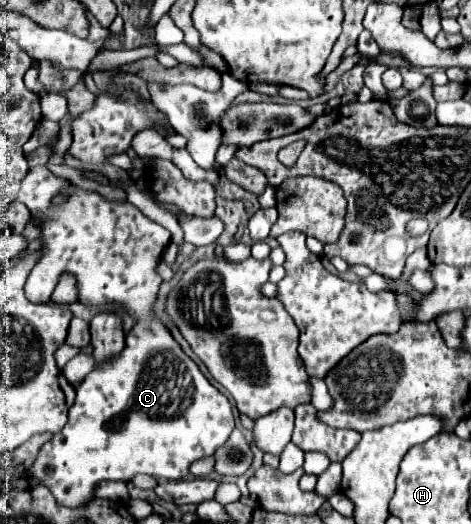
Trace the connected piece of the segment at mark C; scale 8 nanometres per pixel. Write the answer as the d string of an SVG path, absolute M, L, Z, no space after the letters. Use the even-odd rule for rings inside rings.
M46 167L30 169L20 185L18 201L30 209L42 231L42 257L30 271L24 287L26 297L32 303L48 303L60 277L64 273L72 273L76 277L78 303L86 307L118 303L136 319L136 325L126 335L124 351L106 363L100 373L90 373L82 381L76 389L76 401L68 411L68 423L62 433L44 443L38 459L24 477L40 479L52 495L68 507L88 503L92 499L94 485L102 479L130 481L138 473L170 481L186 479L194 461L212 457L214 451L228 441L228 435L234 429L234 415L230 401L202 375L198 365L176 343L168 327L154 317L154 303L162 283L156 267L170 243L168 229L148 219L130 201L108 201L98 191L82 189L64 177L56 177ZM58 195L62 195L62 201L52 203Z

